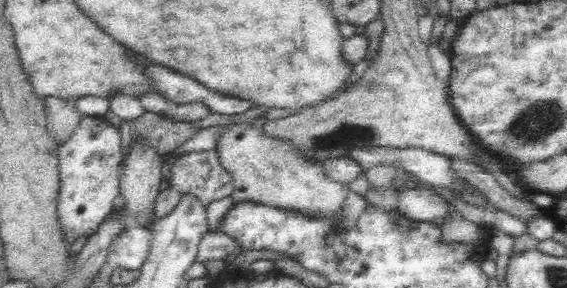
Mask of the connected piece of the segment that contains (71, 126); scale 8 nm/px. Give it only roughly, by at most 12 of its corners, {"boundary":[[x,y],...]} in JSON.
{"boundary":[[45,98],[47,129],[65,143],[82,115],[71,100]]}

